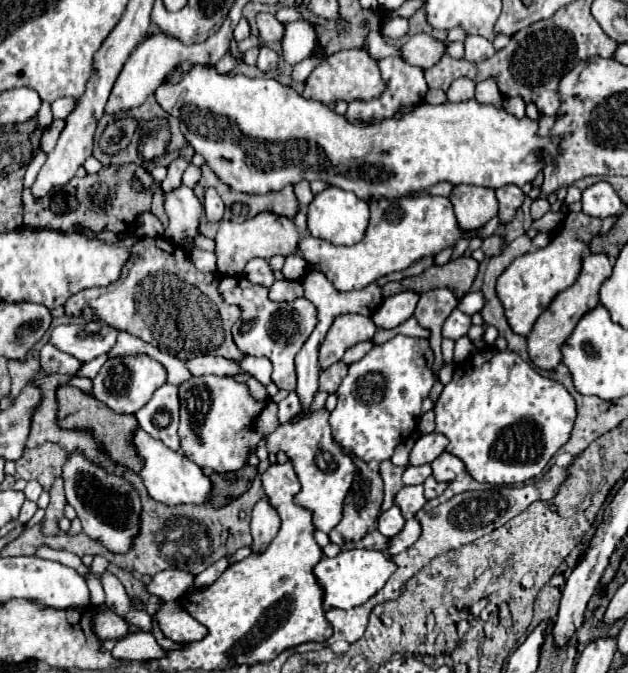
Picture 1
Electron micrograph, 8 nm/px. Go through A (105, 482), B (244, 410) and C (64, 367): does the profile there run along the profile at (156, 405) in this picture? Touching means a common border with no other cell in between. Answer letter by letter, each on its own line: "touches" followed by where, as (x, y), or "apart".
A: apart
B: touches (179, 418)
C: apart

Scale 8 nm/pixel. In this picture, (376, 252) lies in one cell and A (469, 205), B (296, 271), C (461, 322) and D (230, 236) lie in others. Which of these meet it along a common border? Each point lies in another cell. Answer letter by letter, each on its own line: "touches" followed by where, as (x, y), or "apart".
A: touches (455, 216)
B: touches (305, 260)
C: apart
D: touches (297, 246)

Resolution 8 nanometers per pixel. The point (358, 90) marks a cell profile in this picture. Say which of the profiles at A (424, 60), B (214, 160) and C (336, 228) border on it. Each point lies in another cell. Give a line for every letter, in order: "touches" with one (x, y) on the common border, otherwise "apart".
A: apart
B: touches (315, 100)
C: apart

